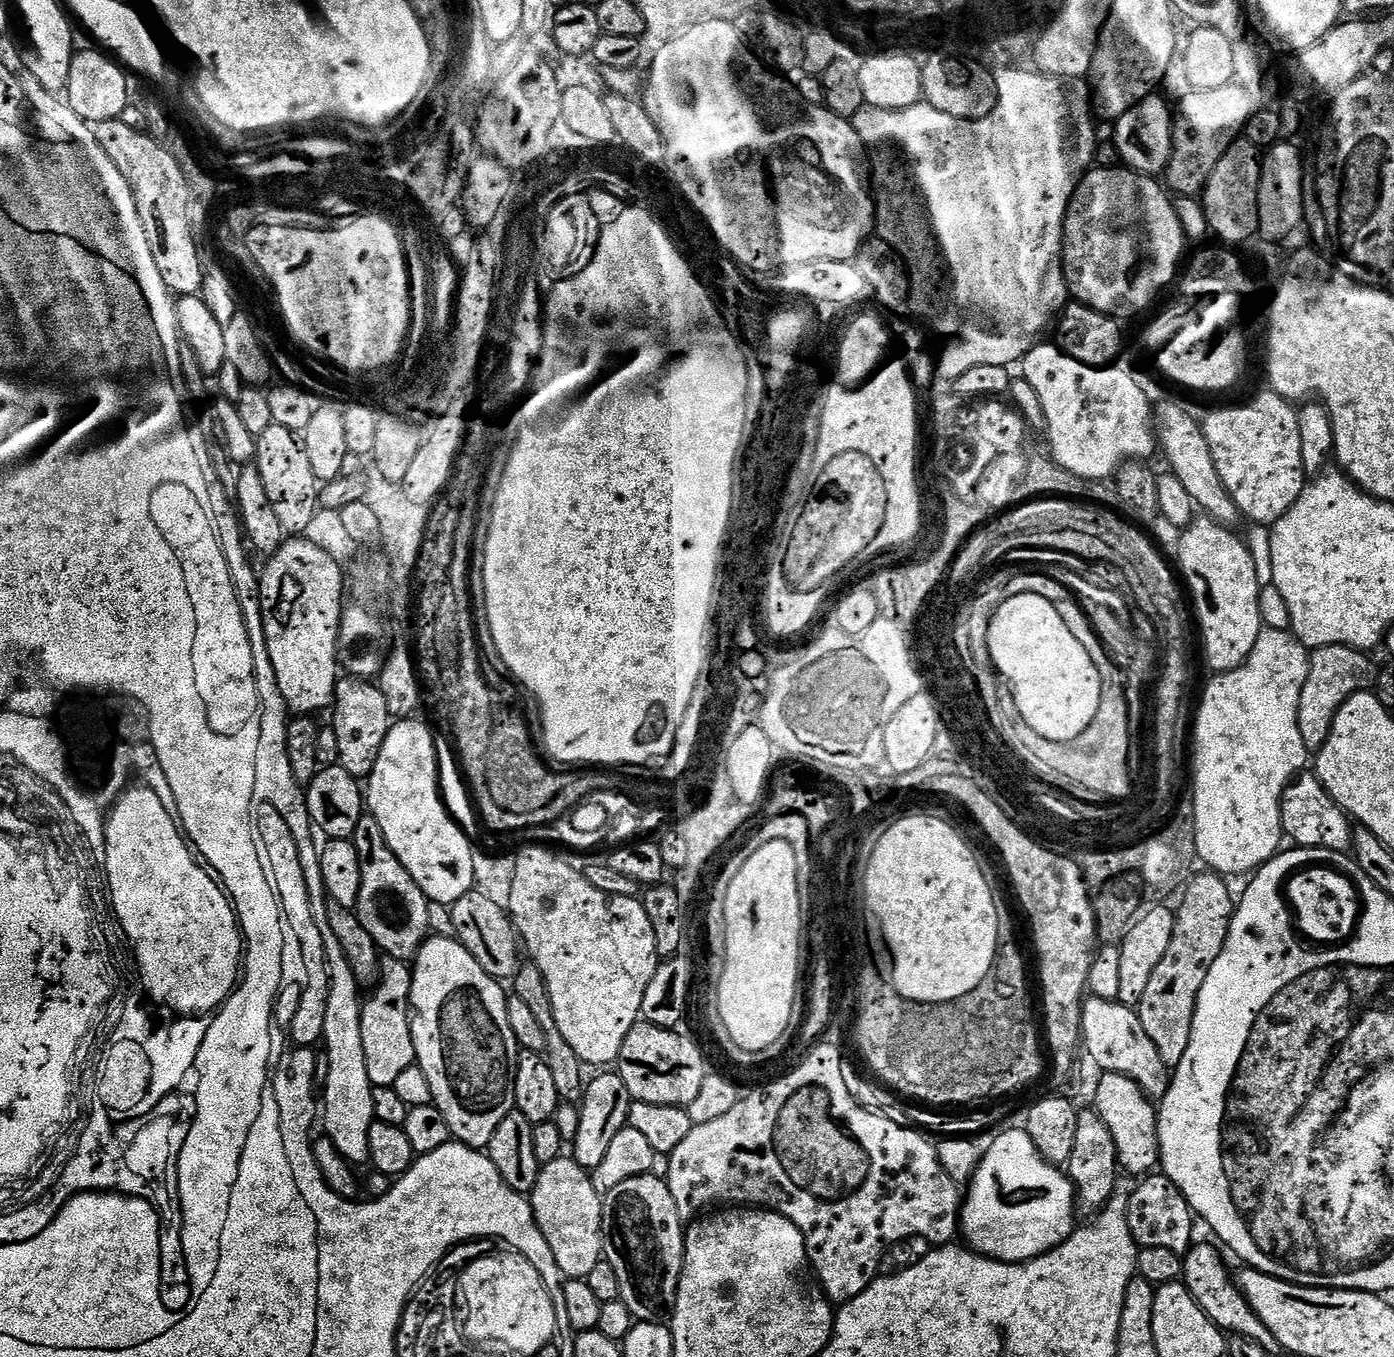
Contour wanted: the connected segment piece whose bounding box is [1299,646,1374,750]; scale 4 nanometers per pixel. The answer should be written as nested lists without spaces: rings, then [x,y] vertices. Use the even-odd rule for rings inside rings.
[[[1326,646],[1317,648],[1311,653],[1308,662],[1308,677],[1300,699],[1300,729],[1302,742],[1306,742],[1309,750],[1319,750],[1326,742],[1332,729],[1332,720],[1337,710],[1354,695],[1365,691],[1374,676],[1372,664],[1365,653],[1358,648],[1346,646]]]

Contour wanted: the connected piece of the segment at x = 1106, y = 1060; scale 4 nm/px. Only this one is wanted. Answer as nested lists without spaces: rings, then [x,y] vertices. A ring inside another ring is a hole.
[[[1089,995],[1082,1010],[1082,1048],[1101,1073],[1122,1074],[1144,1089],[1149,1098],[1162,1098],[1168,1092],[1170,1070],[1162,1062],[1162,1054],[1142,1027],[1140,1013],[1136,1008],[1127,1008],[1116,1000],[1103,1000]]]

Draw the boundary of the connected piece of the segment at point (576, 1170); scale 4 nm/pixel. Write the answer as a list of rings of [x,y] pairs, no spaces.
[[[561,1158],[543,1165],[538,1174],[538,1182],[530,1193],[532,1213],[546,1238],[550,1242],[550,1250],[554,1250],[554,1258],[558,1262],[558,1270],[569,1280],[587,1280],[590,1270],[598,1266],[604,1250],[602,1230],[602,1197],[596,1193],[592,1185],[589,1169],[578,1166],[571,1158]]]

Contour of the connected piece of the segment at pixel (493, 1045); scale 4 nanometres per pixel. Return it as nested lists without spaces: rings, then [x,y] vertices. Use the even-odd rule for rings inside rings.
[[[429,935],[414,957],[412,968],[412,1037],[416,1051],[416,1064],[426,1074],[432,1091],[432,1104],[442,1112],[453,1137],[467,1148],[487,1149],[494,1130],[502,1118],[516,1107],[516,1071],[522,1049],[510,1030],[510,1018],[506,1018],[508,996],[505,985],[495,980],[462,946],[450,936]]]

